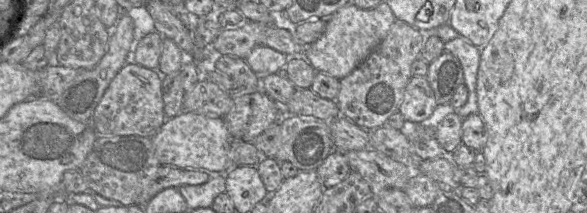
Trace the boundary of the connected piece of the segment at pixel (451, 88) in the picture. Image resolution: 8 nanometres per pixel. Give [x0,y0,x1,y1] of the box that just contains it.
[426,52,465,106]

